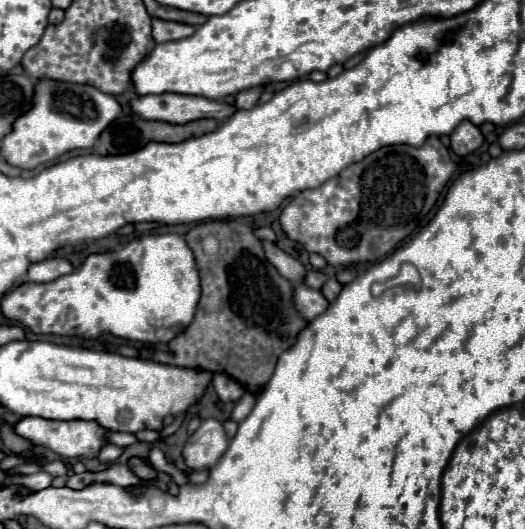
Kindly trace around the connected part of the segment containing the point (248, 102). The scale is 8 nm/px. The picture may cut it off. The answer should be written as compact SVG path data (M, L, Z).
M259 85L259 87L253 87L253 89L237 93L237 97L235 97L237 109L251 109L259 101L259 97L261 97L263 91L265 91L265 85Z

